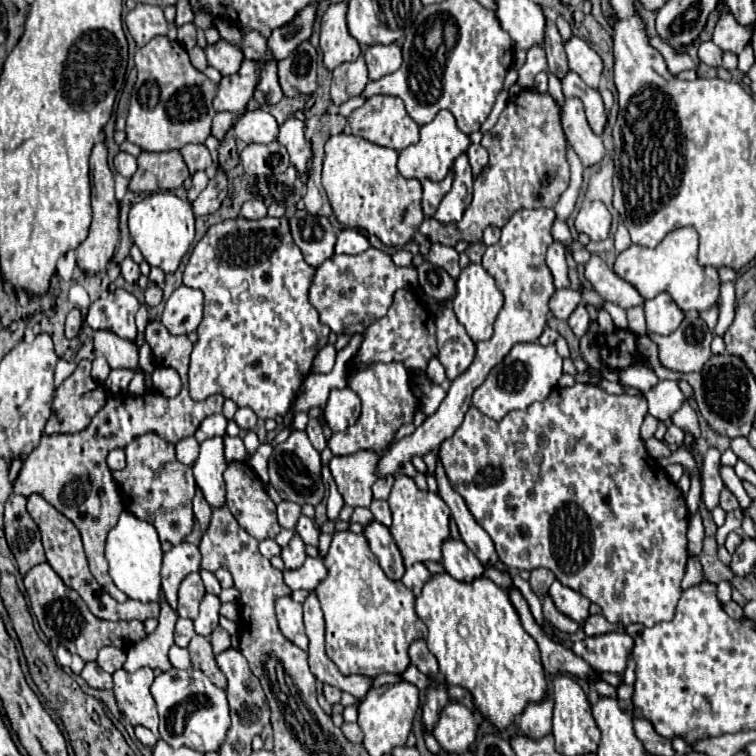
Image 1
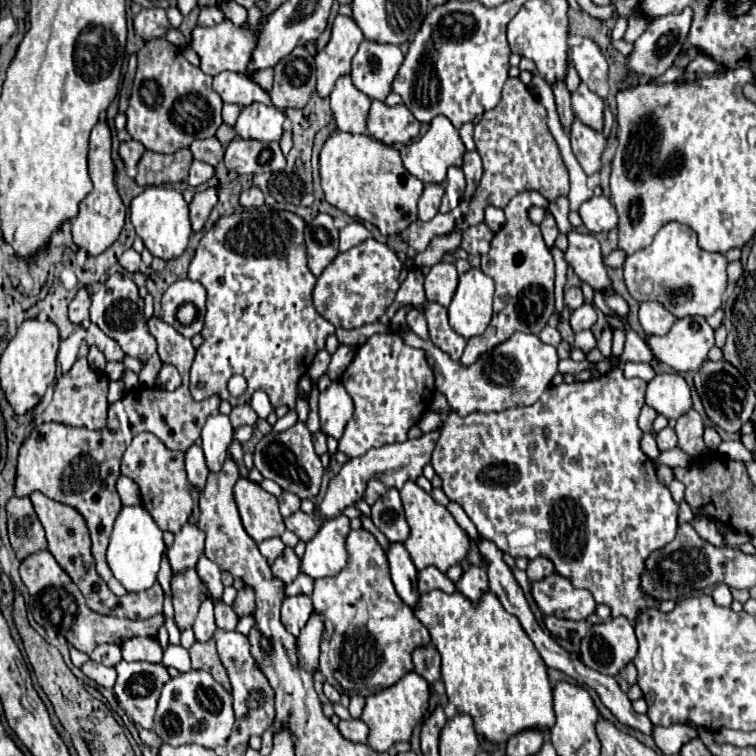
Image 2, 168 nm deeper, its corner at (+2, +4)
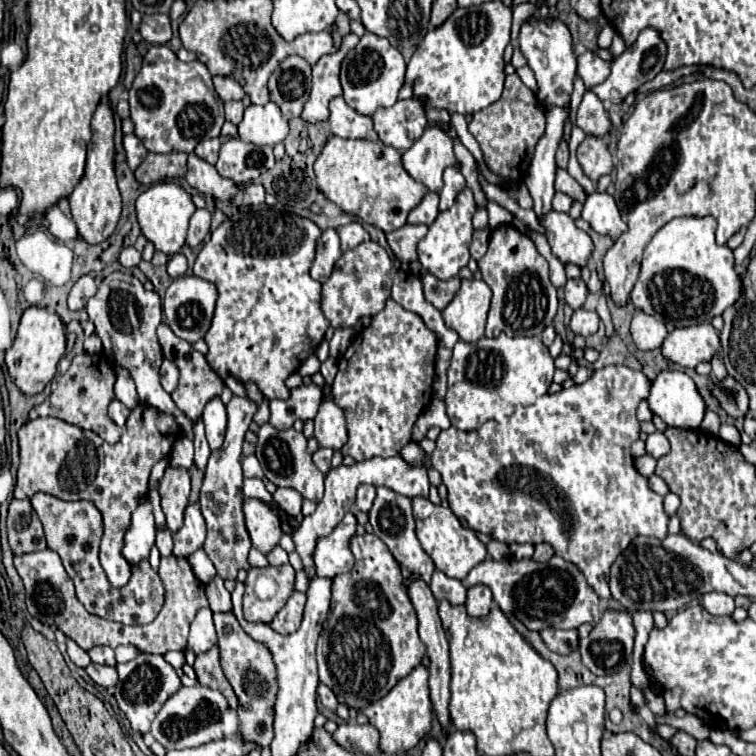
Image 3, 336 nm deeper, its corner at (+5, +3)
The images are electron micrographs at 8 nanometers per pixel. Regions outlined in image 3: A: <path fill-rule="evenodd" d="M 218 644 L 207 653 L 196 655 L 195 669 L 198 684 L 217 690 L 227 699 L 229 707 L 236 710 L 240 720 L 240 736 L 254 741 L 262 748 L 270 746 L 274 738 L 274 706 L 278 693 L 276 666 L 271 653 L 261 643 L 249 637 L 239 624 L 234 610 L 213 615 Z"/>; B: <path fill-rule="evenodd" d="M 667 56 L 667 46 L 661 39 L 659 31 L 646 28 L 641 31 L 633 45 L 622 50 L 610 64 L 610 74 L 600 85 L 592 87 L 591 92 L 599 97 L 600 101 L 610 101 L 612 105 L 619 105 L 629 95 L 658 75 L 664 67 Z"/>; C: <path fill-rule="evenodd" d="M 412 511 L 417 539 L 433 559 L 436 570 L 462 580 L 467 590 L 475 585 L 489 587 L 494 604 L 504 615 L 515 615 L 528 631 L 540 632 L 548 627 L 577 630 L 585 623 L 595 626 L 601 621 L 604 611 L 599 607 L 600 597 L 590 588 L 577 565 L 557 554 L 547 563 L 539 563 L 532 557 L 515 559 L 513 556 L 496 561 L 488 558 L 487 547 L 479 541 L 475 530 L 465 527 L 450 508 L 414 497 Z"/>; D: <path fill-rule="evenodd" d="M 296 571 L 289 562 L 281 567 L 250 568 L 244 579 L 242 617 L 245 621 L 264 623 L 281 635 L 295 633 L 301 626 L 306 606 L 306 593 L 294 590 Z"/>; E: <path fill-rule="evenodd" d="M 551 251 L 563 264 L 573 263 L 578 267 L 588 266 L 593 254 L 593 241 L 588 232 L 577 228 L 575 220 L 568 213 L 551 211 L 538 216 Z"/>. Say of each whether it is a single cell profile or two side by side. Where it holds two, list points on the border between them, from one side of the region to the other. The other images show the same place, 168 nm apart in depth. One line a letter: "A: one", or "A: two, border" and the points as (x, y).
A: two, border (217, 645), (219, 664), (237, 697), (237, 709)
B: one
C: two, border (487, 557), (477, 564), (463, 580)
D: two, border (294, 590), (274, 615), (270, 624)
E: one

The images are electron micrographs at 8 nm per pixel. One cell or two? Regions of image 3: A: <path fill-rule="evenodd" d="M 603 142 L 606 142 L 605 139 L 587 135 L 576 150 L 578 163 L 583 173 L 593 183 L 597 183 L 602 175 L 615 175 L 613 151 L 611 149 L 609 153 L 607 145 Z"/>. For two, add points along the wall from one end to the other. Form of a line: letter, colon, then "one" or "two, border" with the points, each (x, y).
A: one

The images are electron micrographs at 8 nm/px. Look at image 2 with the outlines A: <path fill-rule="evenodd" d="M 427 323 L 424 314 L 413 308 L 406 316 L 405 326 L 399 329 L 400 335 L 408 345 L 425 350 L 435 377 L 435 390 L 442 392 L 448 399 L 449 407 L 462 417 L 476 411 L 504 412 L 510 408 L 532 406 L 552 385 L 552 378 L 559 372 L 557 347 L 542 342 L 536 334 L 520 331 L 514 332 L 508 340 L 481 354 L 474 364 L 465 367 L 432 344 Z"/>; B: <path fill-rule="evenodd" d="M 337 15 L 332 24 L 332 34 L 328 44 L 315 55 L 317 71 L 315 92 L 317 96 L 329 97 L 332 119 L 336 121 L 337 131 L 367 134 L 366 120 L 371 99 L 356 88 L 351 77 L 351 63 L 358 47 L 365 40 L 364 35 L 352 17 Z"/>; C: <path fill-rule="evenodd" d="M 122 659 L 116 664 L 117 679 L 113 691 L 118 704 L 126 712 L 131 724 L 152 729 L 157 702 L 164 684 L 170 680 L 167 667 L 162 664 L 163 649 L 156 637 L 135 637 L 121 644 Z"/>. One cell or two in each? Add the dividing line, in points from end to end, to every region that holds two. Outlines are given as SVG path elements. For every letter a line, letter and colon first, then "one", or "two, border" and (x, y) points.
A: two, border (405, 326), (423, 339), (428, 339)
B: two, border (350, 73), (342, 75), (334, 83), (329, 96)
C: two, border (123, 659), (142, 660), (161, 663)

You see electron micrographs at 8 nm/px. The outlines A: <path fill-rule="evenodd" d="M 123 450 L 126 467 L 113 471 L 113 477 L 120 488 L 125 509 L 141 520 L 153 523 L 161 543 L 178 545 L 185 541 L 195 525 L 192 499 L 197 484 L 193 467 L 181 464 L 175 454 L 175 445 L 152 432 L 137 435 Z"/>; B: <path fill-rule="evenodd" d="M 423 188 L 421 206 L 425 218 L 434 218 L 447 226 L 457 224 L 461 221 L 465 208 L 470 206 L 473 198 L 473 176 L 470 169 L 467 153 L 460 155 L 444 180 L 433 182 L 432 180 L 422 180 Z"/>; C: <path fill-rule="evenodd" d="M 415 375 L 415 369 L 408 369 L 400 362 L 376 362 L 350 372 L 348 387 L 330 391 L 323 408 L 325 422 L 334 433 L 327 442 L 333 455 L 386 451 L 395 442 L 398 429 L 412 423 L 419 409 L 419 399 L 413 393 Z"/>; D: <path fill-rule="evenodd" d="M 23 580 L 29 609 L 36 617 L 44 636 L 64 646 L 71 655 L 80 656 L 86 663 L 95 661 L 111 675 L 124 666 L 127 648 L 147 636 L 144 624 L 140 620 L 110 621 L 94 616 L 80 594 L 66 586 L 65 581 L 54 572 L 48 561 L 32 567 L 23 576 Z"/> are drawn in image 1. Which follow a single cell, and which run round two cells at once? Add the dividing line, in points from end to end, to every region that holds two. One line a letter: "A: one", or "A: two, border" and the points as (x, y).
A: one
B: two, border (452, 170), (453, 178), (450, 188), (441, 198), (433, 217)
C: two, border (348, 387), (360, 400), (360, 414), (348, 427), (334, 433)
D: two, border (125, 651), (121, 647), (106, 645), (96, 654), (95, 661)

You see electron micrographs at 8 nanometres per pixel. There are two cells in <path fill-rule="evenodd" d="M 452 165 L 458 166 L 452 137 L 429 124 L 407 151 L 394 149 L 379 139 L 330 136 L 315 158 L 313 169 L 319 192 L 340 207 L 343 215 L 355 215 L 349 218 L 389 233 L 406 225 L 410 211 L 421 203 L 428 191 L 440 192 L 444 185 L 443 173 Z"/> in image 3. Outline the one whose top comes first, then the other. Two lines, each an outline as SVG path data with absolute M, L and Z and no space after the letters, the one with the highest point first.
M429 124L420 139L413 142L407 151L402 151L403 167L416 181L427 187L428 191L440 192L443 188L443 173L447 167L457 164L452 137Z
M330 136L325 142L322 151L319 152L313 163L317 188L326 199L340 207L343 215L355 215L349 218L356 219L362 224L369 224L382 229L384 233L395 231L406 225L407 217L415 209L428 189L423 183L413 179L403 167L402 151L385 145L383 141L371 141L369 139L342 139L342 137Z

